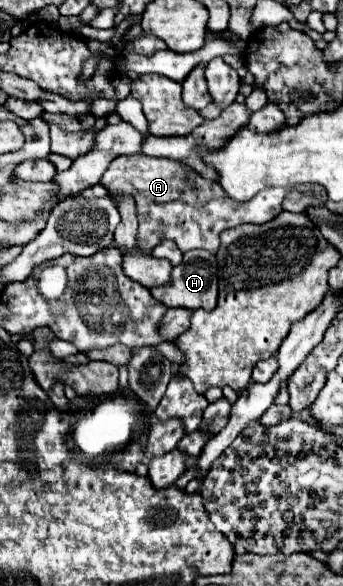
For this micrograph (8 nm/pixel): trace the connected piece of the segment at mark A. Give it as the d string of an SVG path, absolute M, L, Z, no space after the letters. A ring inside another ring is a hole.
M144 154L120 156L112 160L110 168L102 176L102 186L108 188L110 196L116 200L120 194L132 194L138 208L138 250L150 252L162 238L174 240L182 252L204 248L212 254L218 252L220 234L226 228L236 228L246 222L264 224L282 212L282 202L289 192L289 188L264 188L252 200L240 204L226 196L224 188L218 188L218 182L204 180L198 172L180 164L176 160L166 158L152 158Z

